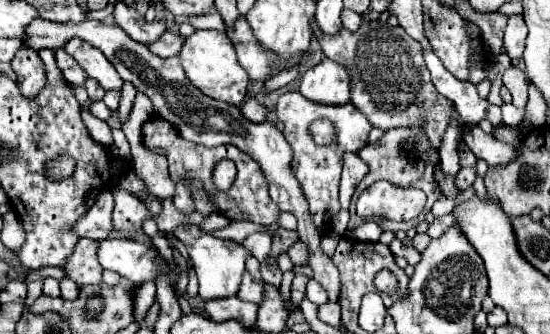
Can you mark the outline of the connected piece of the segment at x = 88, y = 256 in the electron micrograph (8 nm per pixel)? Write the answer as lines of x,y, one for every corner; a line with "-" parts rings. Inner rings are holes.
81,239
63,269
67,277
71,277
77,285
85,283
101,283
103,267
97,261
97,241

